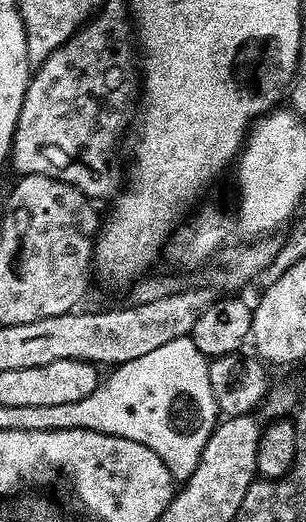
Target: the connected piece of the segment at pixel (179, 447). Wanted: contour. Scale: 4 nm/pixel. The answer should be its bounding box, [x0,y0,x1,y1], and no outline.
[76,336,219,478]

